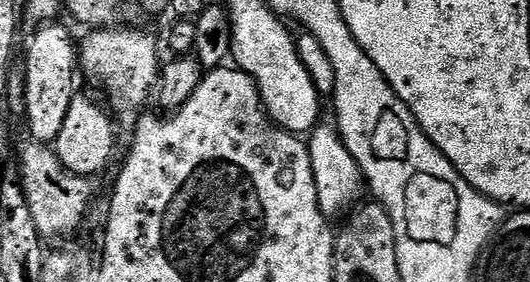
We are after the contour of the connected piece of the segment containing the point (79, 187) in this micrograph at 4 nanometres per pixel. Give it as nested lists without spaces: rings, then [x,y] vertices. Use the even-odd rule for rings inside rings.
[[[29,142],[21,152],[19,176],[41,237],[69,236],[84,222],[85,215],[89,212],[89,203],[93,200],[90,177],[76,176],[71,170],[65,169],[48,143]]]

